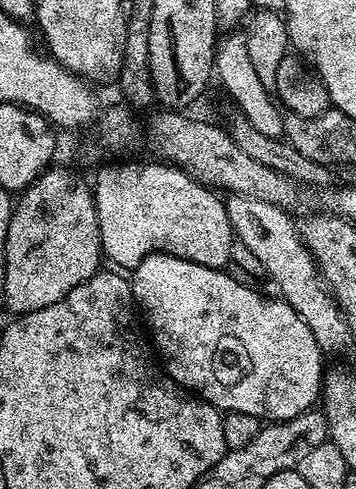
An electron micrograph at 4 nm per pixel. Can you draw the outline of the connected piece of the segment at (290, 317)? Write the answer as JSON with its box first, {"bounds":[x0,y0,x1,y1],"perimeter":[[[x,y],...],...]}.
{"bounds":[132,252,324,422],"perimeter":[[[167,252],[150,253],[132,270],[134,302],[144,317],[145,327],[146,324],[150,327],[148,336],[152,341],[153,347],[155,344],[158,347],[159,354],[162,355],[162,360],[160,359],[161,367],[167,376],[171,376],[177,384],[189,390],[195,397],[205,400],[207,404],[212,404],[215,408],[223,410],[225,413],[240,412],[242,414],[252,414],[262,422],[279,422],[294,419],[302,412],[313,409],[319,403],[322,390],[322,381],[324,379],[322,359],[324,359],[324,353],[321,346],[316,342],[316,338],[312,338],[312,330],[308,330],[308,326],[304,326],[304,322],[296,314],[296,310],[292,310],[292,306],[286,303],[285,300],[281,298],[273,300],[270,296],[261,296],[260,293],[253,292],[248,285],[241,284],[237,280],[237,278],[239,279],[237,275],[234,275],[235,277],[229,276],[228,273],[229,271],[221,268],[200,266],[191,260],[185,260],[179,256],[170,256]]]}

